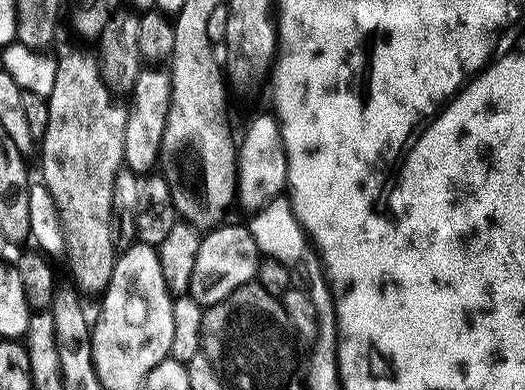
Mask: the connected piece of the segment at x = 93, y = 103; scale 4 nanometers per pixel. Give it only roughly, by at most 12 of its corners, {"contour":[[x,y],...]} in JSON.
{"contour":[[67,49],[46,98],[42,188],[71,277],[102,294],[126,104]]}

